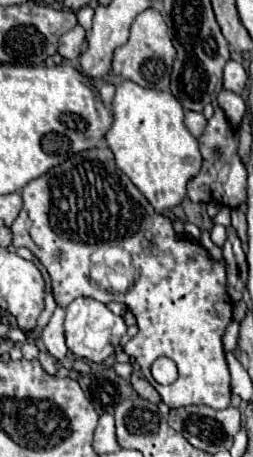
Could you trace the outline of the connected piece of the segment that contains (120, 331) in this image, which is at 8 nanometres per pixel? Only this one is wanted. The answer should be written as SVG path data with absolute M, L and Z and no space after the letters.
M78 297L66 307L64 327L66 327L66 345L68 345L68 349L76 357L96 361L96 363L110 357L114 353L116 345L120 343L120 337L126 333L124 319L114 315L104 303L94 301L90 297Z

